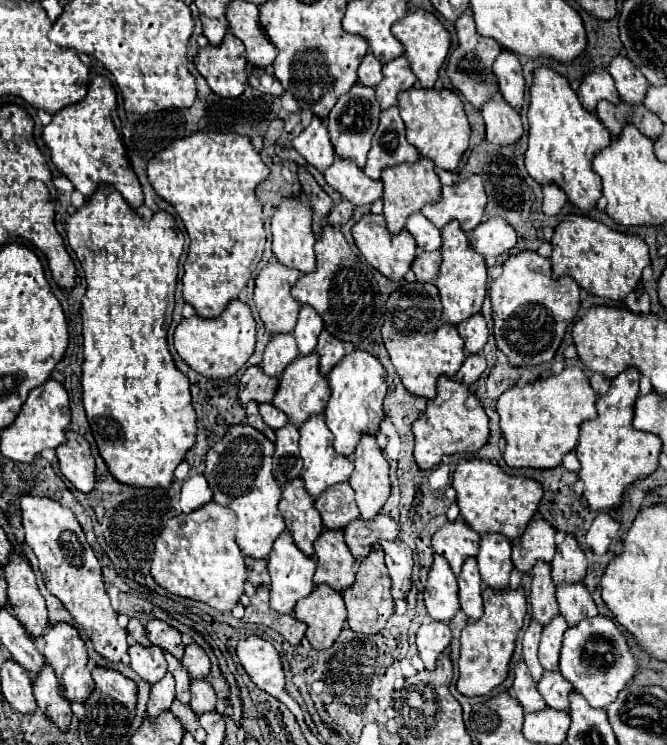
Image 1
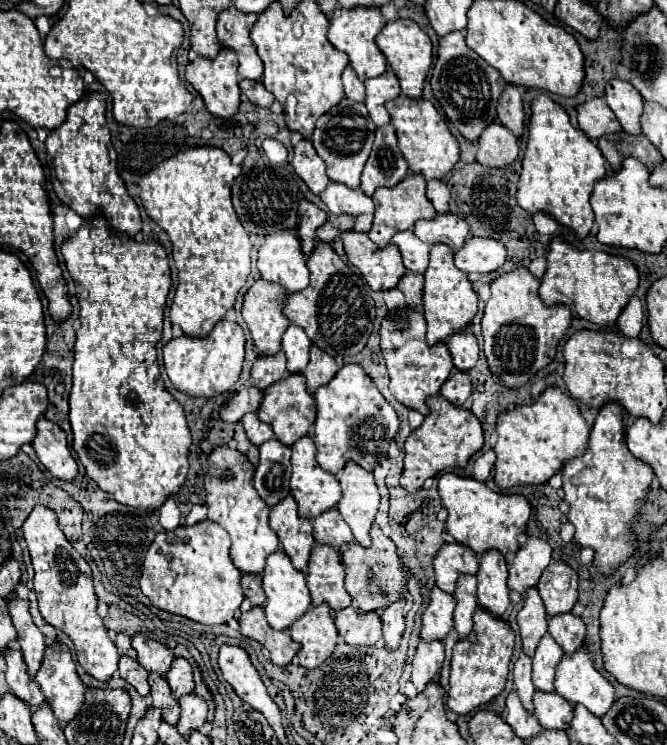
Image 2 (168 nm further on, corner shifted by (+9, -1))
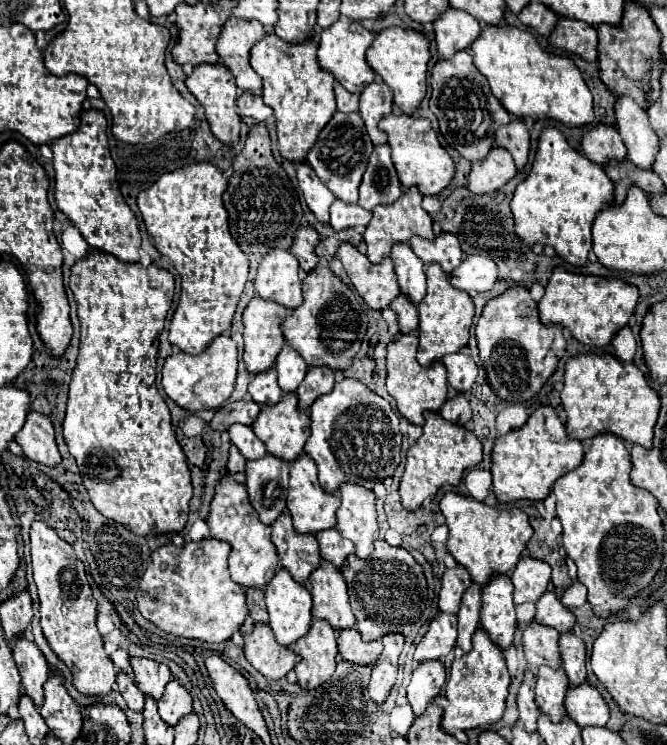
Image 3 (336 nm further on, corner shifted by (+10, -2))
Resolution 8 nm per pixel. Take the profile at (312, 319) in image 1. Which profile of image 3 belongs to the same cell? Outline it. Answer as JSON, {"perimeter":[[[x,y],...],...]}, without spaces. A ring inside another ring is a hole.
{"perimeter":[[[285,343],[281,353],[277,355],[275,367],[279,373],[279,387],[283,391],[295,391],[299,387],[299,383],[303,381],[305,371],[307,371],[307,363],[289,343]]]}

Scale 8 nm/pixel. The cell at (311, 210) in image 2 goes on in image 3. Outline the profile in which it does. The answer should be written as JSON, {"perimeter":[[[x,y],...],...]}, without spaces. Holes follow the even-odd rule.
{"perimeter":[[[311,225],[299,227],[299,231],[295,233],[295,239],[293,239],[293,245],[289,251],[297,257],[303,271],[313,271],[317,267],[319,259],[313,251],[317,243],[319,243],[319,235]]]}

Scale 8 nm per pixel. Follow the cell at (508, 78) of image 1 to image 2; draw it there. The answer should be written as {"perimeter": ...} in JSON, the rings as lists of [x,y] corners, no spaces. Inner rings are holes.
{"perimeter":[[[504,86],[504,94],[498,102],[498,122],[502,122],[502,126],[506,126],[516,138],[524,134],[526,114],[522,106],[522,94],[516,86]]]}

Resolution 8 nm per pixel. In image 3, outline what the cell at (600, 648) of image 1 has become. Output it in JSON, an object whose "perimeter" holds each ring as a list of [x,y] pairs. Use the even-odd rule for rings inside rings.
{"perimeter":[[[587,681],[567,689],[565,709],[567,709],[567,715],[579,727],[587,727],[587,725],[603,727],[609,721],[609,707],[603,695]]]}

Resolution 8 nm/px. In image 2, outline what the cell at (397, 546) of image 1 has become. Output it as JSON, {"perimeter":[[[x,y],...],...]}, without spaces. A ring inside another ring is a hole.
{"perimeter":[[[398,600],[392,606],[388,606],[380,618],[382,618],[382,632],[384,632],[384,646],[394,652],[400,646],[400,638],[404,634],[404,616],[402,616],[404,602]]]}

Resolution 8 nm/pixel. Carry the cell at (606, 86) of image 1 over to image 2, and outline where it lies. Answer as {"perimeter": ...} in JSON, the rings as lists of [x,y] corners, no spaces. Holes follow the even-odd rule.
{"perimeter":[[[590,98],[578,108],[578,122],[582,132],[596,142],[598,138],[614,132],[622,132],[612,110],[606,106],[604,98]]]}

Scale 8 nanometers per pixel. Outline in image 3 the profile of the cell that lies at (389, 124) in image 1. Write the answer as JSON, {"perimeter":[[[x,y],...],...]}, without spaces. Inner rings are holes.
{"perimeter":[[[389,143],[377,145],[369,157],[367,171],[359,187],[359,205],[373,209],[375,205],[393,203],[401,195],[401,181],[391,161]]]}

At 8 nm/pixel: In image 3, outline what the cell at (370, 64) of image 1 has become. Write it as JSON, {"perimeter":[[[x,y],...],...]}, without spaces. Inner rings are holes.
{"perimeter":[[[335,83],[335,97],[337,97],[337,109],[339,111],[357,111],[359,109],[359,93],[351,93],[345,91],[345,87],[341,87],[341,83]]]}

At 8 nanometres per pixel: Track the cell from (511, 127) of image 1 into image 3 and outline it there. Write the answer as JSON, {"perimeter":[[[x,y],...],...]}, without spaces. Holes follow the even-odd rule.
{"perimeter":[[[495,145],[485,155],[485,159],[479,159],[473,163],[469,173],[469,189],[477,193],[489,193],[501,189],[513,175],[517,173],[517,167],[503,147]]]}

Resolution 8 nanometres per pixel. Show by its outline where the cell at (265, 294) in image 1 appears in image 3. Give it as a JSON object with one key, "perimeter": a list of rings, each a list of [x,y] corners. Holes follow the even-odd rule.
{"perimeter":[[[255,295],[243,311],[243,339],[245,339],[245,365],[249,373],[267,371],[283,343],[281,321],[287,317],[287,309],[279,303]]]}

